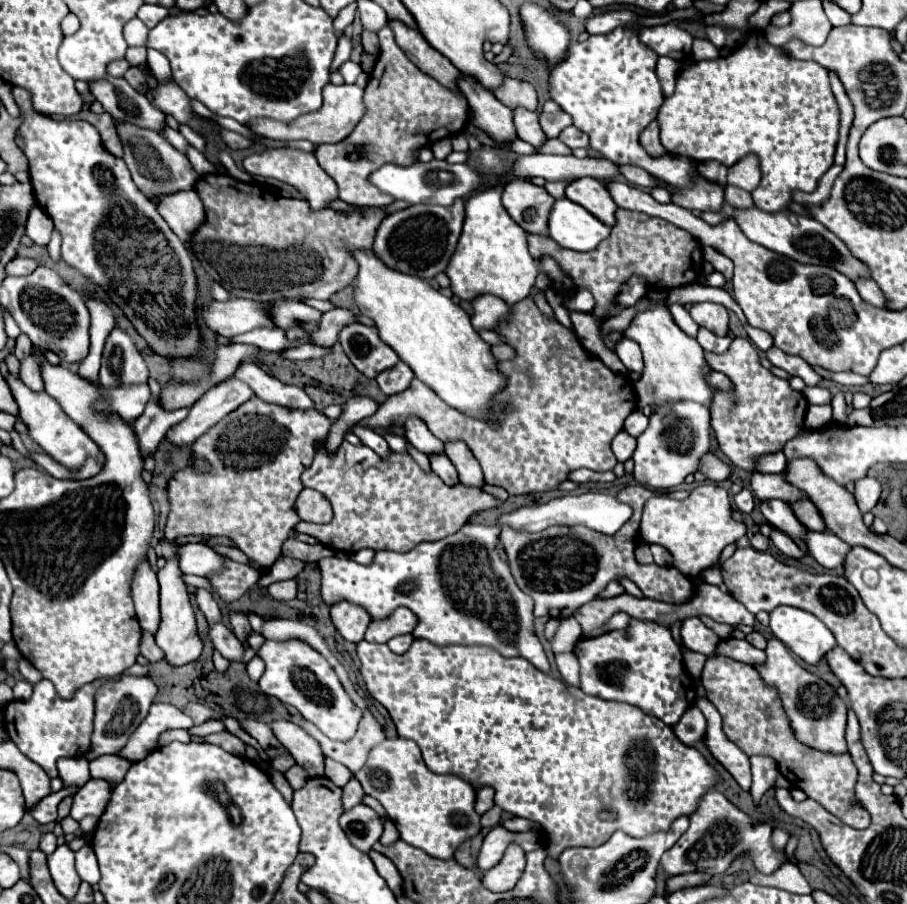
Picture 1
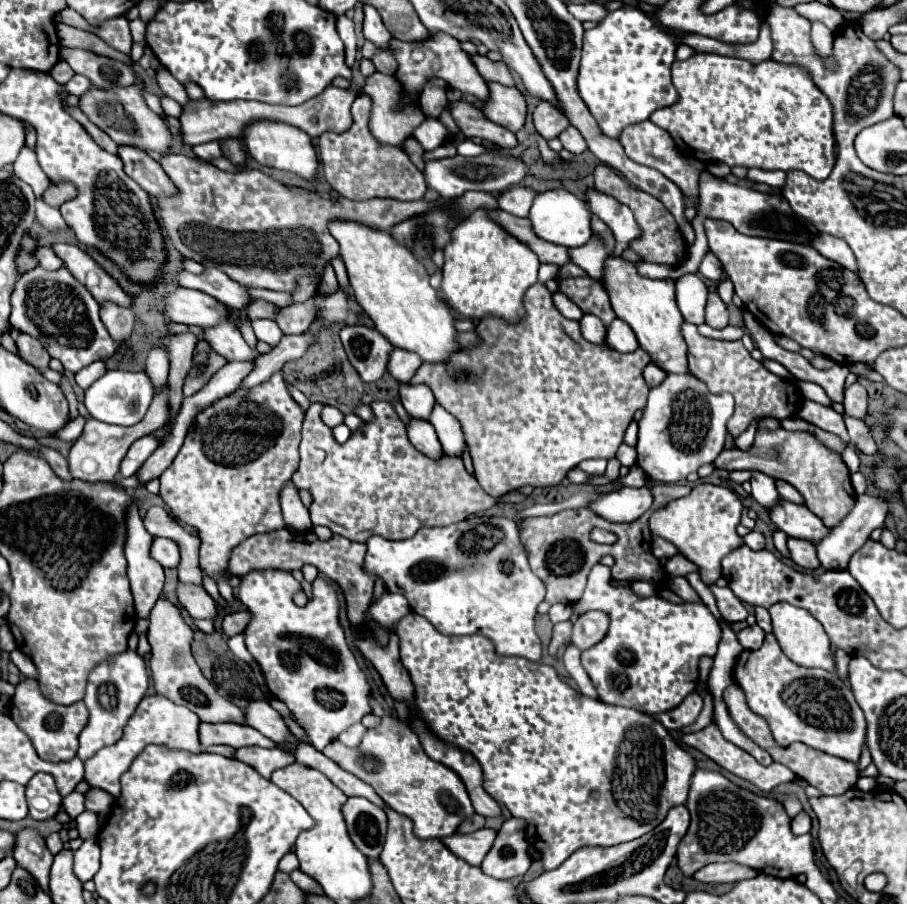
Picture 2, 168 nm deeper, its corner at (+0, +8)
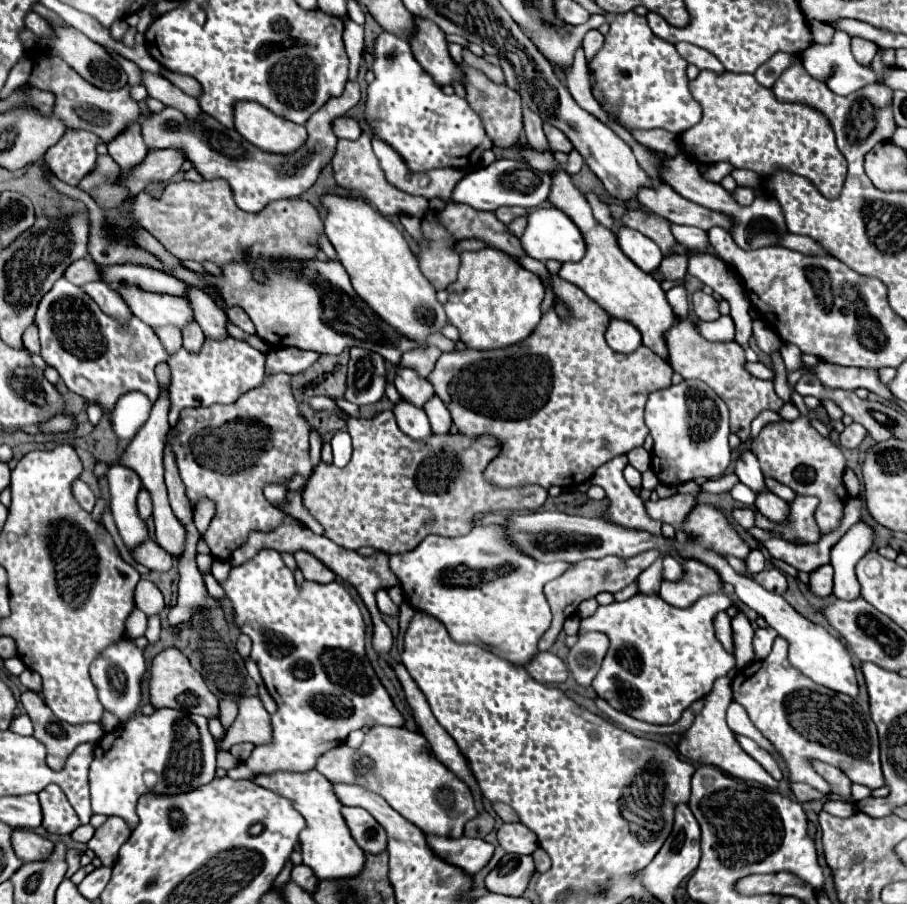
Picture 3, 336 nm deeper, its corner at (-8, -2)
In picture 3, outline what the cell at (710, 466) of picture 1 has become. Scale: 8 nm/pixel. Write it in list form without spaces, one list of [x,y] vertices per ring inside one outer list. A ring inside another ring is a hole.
[[[798,417],[796,421],[780,421],[766,425],[760,431],[760,435],[752,441],[752,453],[758,457],[762,473],[766,477],[772,477],[782,485],[788,485],[798,495],[818,497],[820,503],[814,517],[822,537],[840,527],[844,517],[844,505],[848,501],[848,491],[842,481],[846,459],[828,437],[820,435],[810,425],[810,421]]]

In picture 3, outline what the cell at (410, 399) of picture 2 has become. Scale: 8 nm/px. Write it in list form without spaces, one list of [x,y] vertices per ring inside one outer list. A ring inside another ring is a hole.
[[[398,369],[394,385],[404,401],[408,401],[410,405],[420,407],[420,409],[424,407],[424,401],[434,397],[434,389],[432,389],[430,381],[418,377],[418,373],[412,369]]]

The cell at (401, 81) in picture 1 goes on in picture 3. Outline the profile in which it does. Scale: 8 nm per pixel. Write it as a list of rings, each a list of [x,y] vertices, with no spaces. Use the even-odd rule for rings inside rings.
[[[364,131],[356,141],[338,139],[336,153],[332,157],[332,169],[334,169],[334,179],[336,179],[338,187],[342,187],[344,191],[348,191],[352,195],[366,199],[370,205],[374,205],[386,217],[388,215],[404,215],[404,213],[408,213],[412,217],[424,217],[428,211],[428,201],[424,197],[412,197],[410,193],[402,193],[394,185],[388,185],[388,179],[384,177],[384,171],[380,169],[378,157],[372,151],[368,131]]]

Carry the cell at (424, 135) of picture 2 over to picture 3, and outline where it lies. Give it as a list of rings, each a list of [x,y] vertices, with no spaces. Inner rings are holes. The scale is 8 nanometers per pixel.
[[[386,31],[380,33],[374,43],[372,71],[376,79],[368,85],[366,119],[404,157],[412,171],[434,167],[468,169],[478,165],[482,153],[492,147],[480,117],[468,107],[466,99],[444,95],[432,83],[432,77],[416,65],[410,45],[404,39]]]

